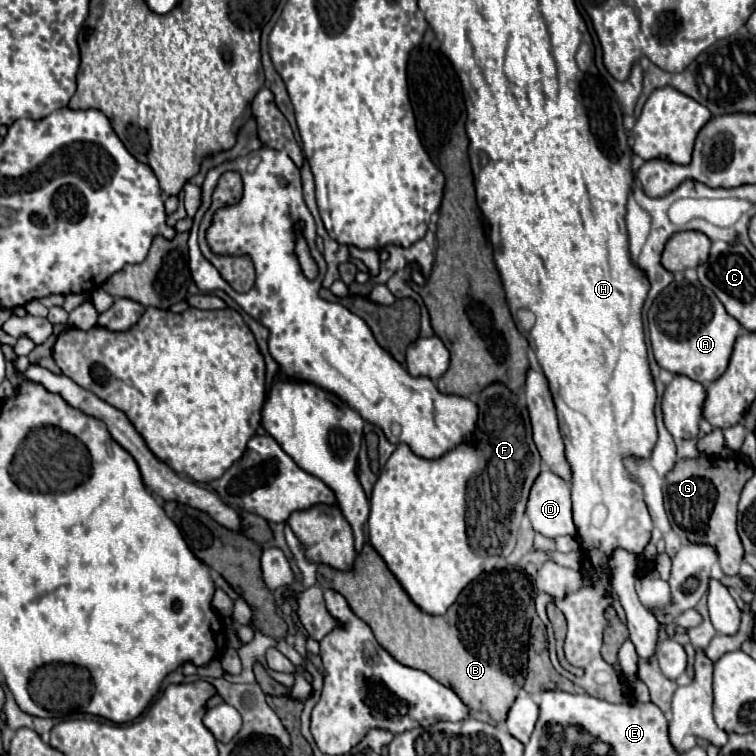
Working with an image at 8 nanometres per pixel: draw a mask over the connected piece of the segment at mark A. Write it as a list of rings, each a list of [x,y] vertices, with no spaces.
[[[673,281],[669,287],[665,287],[657,299],[653,301],[649,313],[649,337],[651,337],[651,347],[653,347],[653,355],[657,359],[657,363],[677,375],[687,375],[695,381],[701,381],[703,385],[709,385],[711,381],[715,381],[717,377],[721,377],[727,369],[731,351],[733,351],[733,343],[741,333],[741,323],[731,317],[725,307],[721,305],[721,301],[715,297],[715,293],[711,289],[705,289],[699,285],[699,281]]]

